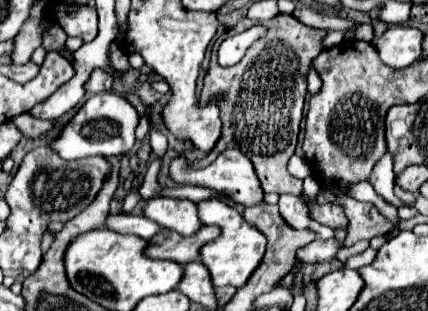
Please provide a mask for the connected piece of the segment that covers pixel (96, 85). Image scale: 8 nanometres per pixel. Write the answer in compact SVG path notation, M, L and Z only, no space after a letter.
M94 69L92 77L86 81L84 89L88 93L100 93L100 91L110 91L112 89L112 77L110 73L102 71L102 69Z

